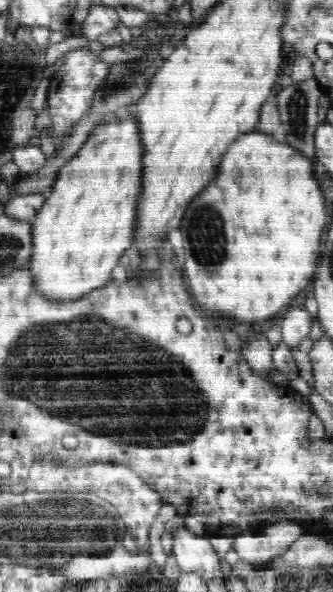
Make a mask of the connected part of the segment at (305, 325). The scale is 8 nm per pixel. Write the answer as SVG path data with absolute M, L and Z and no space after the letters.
M299 306L291 307L283 316L281 322L282 341L289 348L297 347L303 338L309 337L311 326L317 320L307 309L299 308Z

